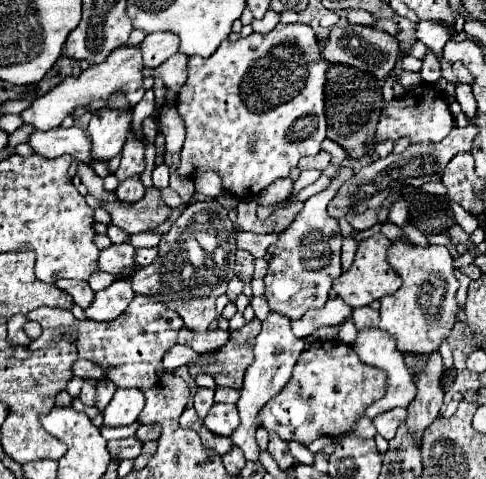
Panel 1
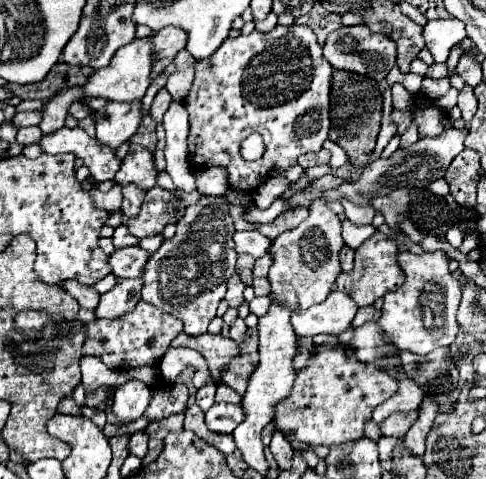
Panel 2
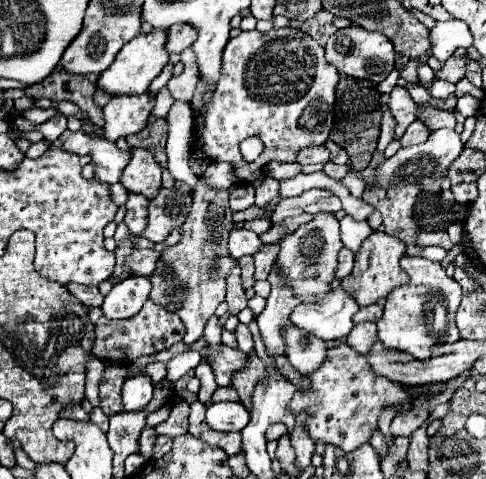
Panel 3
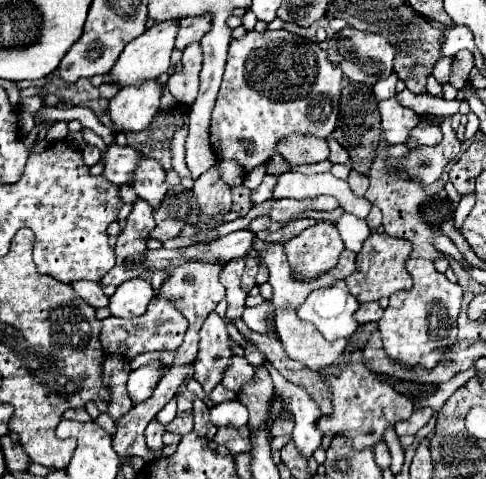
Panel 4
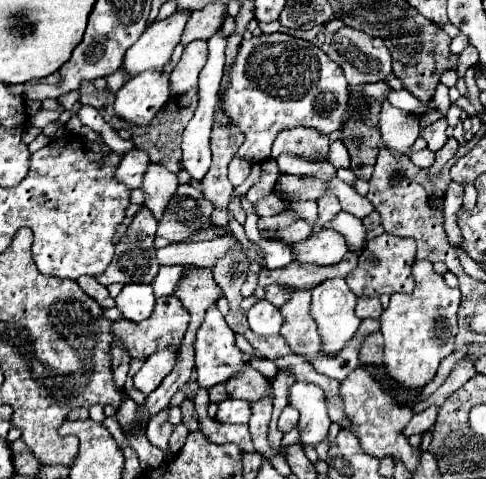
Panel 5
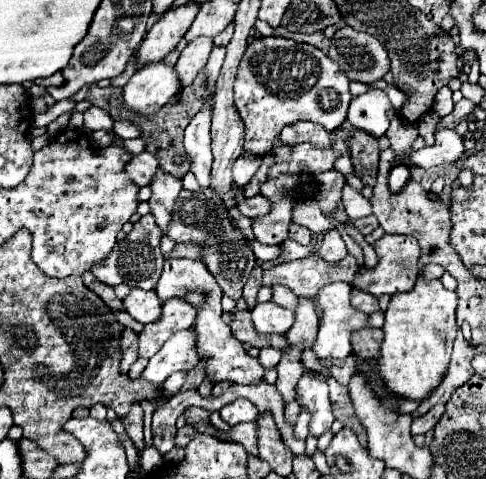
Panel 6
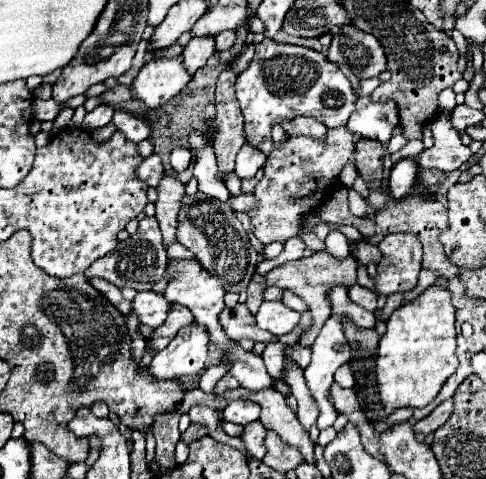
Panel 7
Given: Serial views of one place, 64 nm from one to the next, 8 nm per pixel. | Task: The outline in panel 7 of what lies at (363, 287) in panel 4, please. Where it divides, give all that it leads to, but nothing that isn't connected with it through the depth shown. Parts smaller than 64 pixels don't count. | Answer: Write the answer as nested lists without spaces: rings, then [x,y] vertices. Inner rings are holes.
[[[388,234],[378,244],[382,262],[374,278],[378,294],[408,292],[418,284],[422,270],[422,244],[416,234]]]

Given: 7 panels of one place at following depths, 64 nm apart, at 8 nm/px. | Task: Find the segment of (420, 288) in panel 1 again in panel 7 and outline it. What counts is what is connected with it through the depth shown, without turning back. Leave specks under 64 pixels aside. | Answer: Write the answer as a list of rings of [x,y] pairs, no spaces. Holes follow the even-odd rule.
[[[430,286],[422,296],[394,310],[386,326],[388,330],[380,338],[376,362],[382,408],[386,414],[394,414],[398,408],[424,408],[458,368],[452,296],[446,288]]]

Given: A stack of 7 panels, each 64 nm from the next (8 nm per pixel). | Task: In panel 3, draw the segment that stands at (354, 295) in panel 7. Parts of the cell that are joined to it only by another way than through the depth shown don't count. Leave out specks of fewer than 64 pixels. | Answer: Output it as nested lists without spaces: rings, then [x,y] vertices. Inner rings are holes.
[[[372,304],[372,306],[364,306],[360,308],[356,314],[354,314],[354,324],[360,324],[360,322],[366,322],[366,320],[372,320],[372,322],[378,322],[382,316],[382,308],[378,304]]]

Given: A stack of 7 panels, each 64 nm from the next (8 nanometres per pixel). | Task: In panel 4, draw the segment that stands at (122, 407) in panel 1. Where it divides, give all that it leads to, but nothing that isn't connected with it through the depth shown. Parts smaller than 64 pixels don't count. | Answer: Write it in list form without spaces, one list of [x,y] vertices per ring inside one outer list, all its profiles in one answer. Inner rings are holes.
[[[150,362],[150,364],[130,372],[128,394],[130,394],[134,404],[144,402],[146,398],[150,398],[150,394],[154,392],[154,388],[156,388],[156,384],[160,380],[160,372],[162,372],[164,366],[166,364],[162,364],[162,362]]]

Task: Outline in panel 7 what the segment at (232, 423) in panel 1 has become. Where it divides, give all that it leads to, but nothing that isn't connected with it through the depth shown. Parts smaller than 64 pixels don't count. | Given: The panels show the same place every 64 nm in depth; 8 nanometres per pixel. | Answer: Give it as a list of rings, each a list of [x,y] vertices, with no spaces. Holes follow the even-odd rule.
[[[232,400],[224,408],[224,420],[234,424],[250,424],[260,418],[260,406],[252,400]]]

